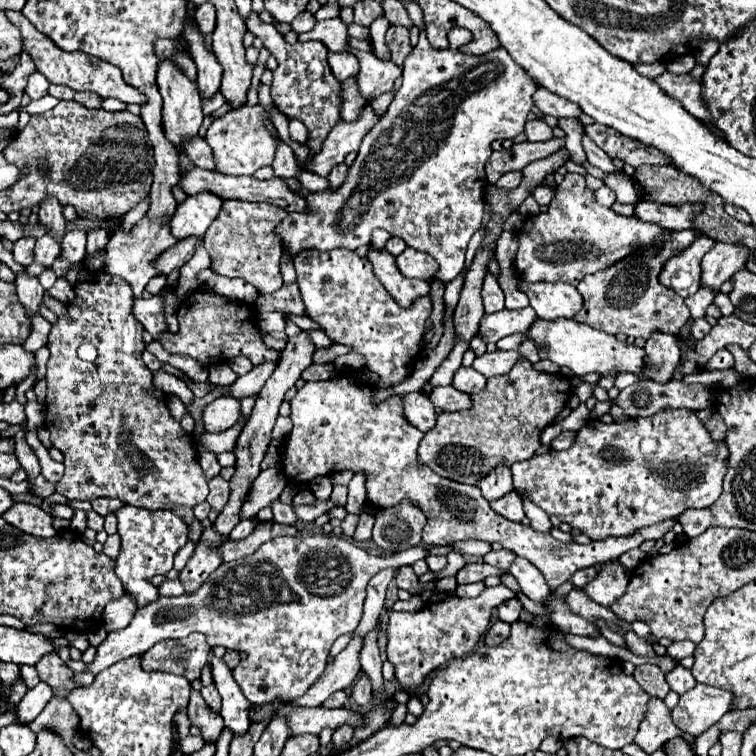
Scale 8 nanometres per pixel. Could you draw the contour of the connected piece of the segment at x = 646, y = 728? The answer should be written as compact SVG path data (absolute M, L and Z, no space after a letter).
M653 696L647 704L647 714L639 726L639 732L635 736L635 744L651 754L657 748L661 748L667 740L671 740L675 736L683 736L683 734L685 732L681 732L673 724L671 710L665 706L665 702L661 698Z

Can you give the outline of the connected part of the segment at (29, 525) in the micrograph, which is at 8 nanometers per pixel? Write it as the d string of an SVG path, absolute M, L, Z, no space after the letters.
M15 502L3 516L9 524L13 524L15 528L33 534L37 538L53 538L55 536L55 528L51 524L51 516L29 502Z

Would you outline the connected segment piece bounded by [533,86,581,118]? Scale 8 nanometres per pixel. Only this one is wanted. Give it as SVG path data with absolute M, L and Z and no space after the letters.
M541 86L533 94L533 102L543 114L551 114L555 118L561 118L561 116L579 118L581 116L581 108L577 108L577 104L573 104L573 102L549 92L547 88L541 88Z

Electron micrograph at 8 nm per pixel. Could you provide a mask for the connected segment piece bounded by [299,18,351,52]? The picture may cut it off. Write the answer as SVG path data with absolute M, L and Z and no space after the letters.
M333 18L333 20L317 22L313 26L313 30L309 30L305 34L299 34L299 42L319 40L319 42L325 42L331 52L347 52L351 48L347 36L349 34L347 34L347 26L343 24L343 20Z

